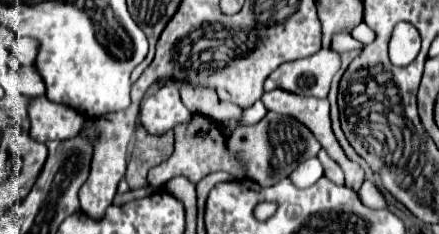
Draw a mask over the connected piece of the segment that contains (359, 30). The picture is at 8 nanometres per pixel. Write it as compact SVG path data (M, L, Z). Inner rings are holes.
M359 23L359 25L351 31L351 37L353 37L353 39L357 39L359 43L363 43L363 45L369 45L369 43L373 41L375 33L373 33L365 23Z

